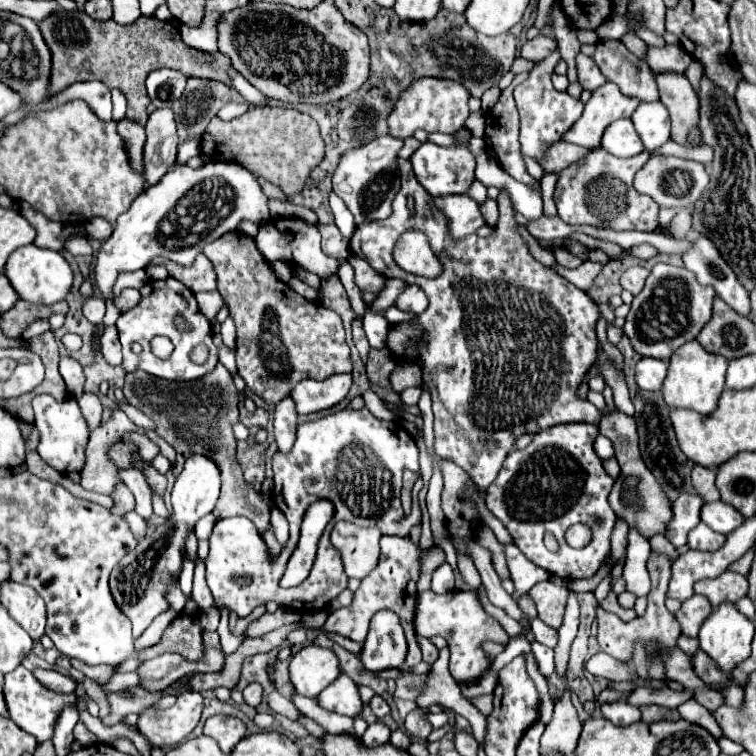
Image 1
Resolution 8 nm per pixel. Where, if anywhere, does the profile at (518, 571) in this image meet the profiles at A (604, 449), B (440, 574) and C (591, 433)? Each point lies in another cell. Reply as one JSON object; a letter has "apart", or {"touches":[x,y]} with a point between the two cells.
{"A":"apart","B":"apart","C":{"touches":[531,560]}}

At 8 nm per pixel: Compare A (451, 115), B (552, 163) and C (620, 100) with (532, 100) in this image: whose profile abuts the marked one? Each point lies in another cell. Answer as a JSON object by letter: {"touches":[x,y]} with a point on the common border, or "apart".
{"A":"apart","B":{"touches":[548,149]},"C":{"touches":[574,123]}}

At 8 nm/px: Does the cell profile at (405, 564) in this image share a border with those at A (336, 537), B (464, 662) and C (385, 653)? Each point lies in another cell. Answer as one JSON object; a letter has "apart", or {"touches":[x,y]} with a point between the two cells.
{"A":{"touches":[377,560]},"B":{"touches":[415,616]},"C":{"touches":[402,626]}}

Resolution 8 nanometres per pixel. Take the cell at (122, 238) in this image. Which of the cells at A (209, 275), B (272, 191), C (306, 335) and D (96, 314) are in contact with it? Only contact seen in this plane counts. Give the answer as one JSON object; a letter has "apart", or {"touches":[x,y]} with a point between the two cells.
{"A":{"touches":[172,260]},"B":{"touches":[261,188]},"C":{"touches":[230,231]},"D":{"touches":[105,308]}}

